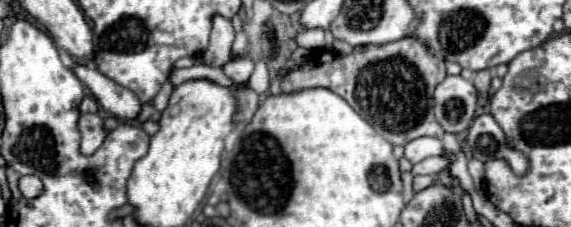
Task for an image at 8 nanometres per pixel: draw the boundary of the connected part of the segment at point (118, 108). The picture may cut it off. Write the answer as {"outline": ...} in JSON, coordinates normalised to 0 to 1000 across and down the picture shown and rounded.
{"outline":[[[133,278],[130,322],[161,401],[161,419],[179,463],[179,480],[189,489],[193,507],[200,507],[200,515],[207,515],[214,533],[231,533],[231,524],[238,524],[245,507],[249,454],[245,454],[242,419],[231,410],[221,383],[210,383],[196,348],[186,348],[186,330],[172,322],[165,278],[161,286],[158,278],[154,286]]]}

